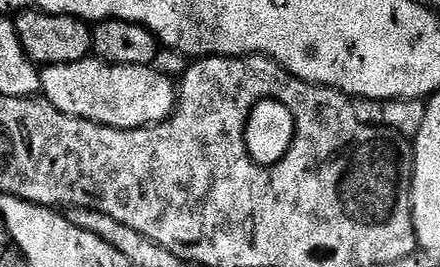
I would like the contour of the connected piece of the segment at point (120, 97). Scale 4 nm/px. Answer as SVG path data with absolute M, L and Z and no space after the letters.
M96 56L75 64L47 66L41 70L41 90L46 102L67 116L98 122L116 130L137 130L173 115L177 106L178 87L153 66L136 66L102 62Z

